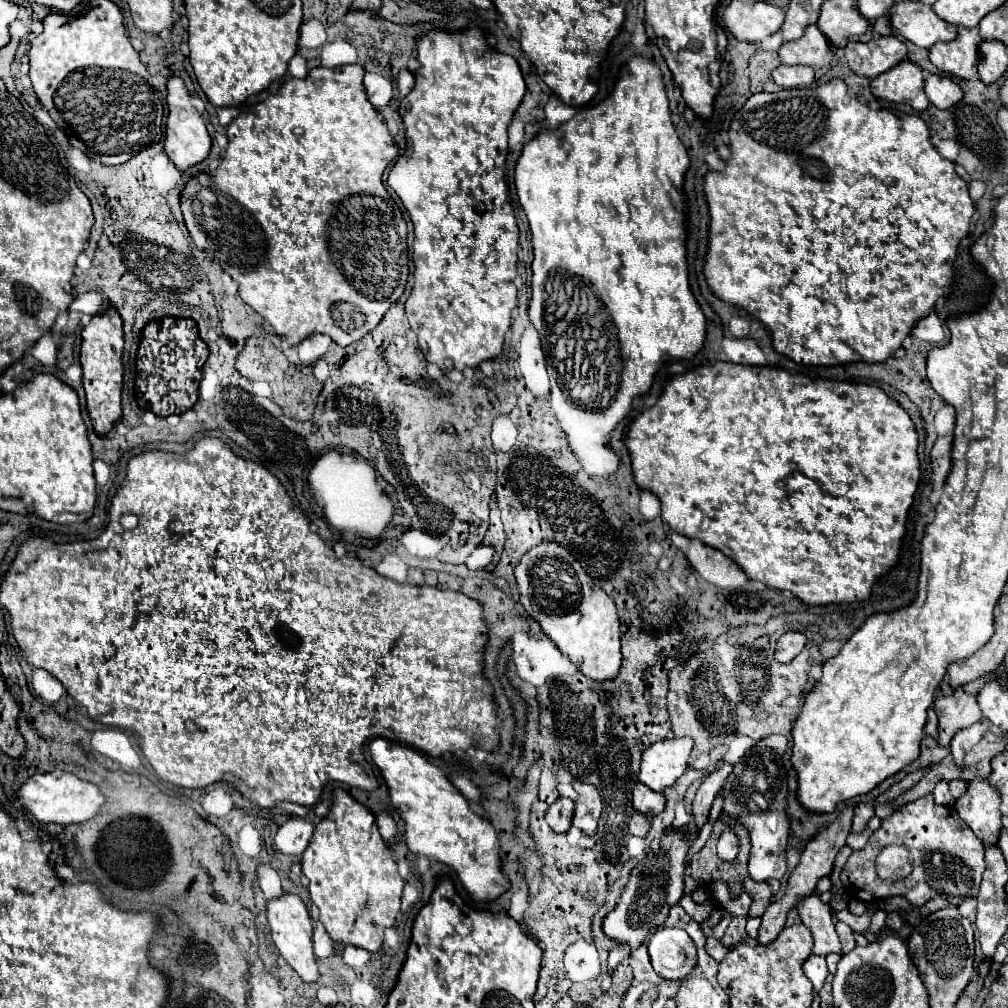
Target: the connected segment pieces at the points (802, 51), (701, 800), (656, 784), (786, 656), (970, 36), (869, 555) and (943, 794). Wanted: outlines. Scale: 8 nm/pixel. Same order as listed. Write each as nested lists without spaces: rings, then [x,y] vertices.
[[[808,26],[800,40],[784,42],[778,50],[784,64],[806,64],[812,68],[828,66],[834,58],[828,38],[818,30],[818,26]]]
[[[720,762],[718,768],[712,774],[708,774],[706,780],[702,782],[702,786],[698,788],[696,798],[692,802],[692,824],[696,826],[698,832],[704,826],[704,822],[708,818],[708,812],[710,812],[710,806],[712,806],[716,794],[720,792],[720,788],[724,786],[730,772],[732,772],[732,766]]]
[[[666,738],[652,744],[642,754],[642,766],[638,780],[650,790],[662,792],[668,786],[674,786],[676,780],[688,768],[688,758],[692,752],[692,738]]]
[[[786,632],[776,644],[776,660],[782,664],[792,662],[802,652],[806,642],[808,640],[802,632]]]
[[[958,28],[958,36],[952,42],[940,42],[930,48],[930,60],[936,68],[954,74],[960,80],[976,78],[978,64],[978,28]]]
[[[732,362],[703,365],[670,378],[658,402],[632,422],[626,438],[626,448],[630,450],[632,458],[634,482],[660,498],[664,524],[668,524],[682,536],[700,538],[704,544],[728,554],[728,558],[740,564],[752,580],[760,580],[776,590],[788,590],[808,606],[868,600],[872,594],[872,584],[882,576],[888,576],[888,570],[892,570],[900,562],[902,540],[906,536],[906,520],[920,482],[920,460],[916,452],[918,434],[908,412],[876,386],[858,382],[834,382],[824,378],[812,380],[808,376],[790,374],[782,368],[772,366],[744,366]]]
[[[938,782],[936,788],[932,790],[932,796],[934,796],[936,804],[954,804],[954,798],[948,792],[948,784],[946,782]]]

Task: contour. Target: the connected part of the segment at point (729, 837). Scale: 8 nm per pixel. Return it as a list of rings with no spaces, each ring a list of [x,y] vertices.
[[[726,828],[718,840],[718,856],[722,860],[734,860],[738,854],[738,840],[730,828]]]

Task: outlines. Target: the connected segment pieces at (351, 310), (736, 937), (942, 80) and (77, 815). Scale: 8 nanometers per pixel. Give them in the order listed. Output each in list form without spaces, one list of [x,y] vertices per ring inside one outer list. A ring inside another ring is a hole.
[[[348,64],[348,66],[338,66],[338,68],[314,68],[310,70],[308,78],[304,80],[286,80],[276,94],[268,96],[264,102],[256,104],[252,112],[240,114],[228,128],[228,148],[226,148],[226,158],[220,162],[216,174],[214,174],[214,184],[212,190],[216,192],[216,204],[210,208],[202,208],[202,184],[200,176],[194,176],[188,180],[184,192],[182,192],[182,214],[186,220],[186,226],[190,230],[192,240],[196,242],[198,248],[208,248],[214,252],[214,258],[220,262],[222,270],[228,272],[238,284],[240,298],[250,304],[264,320],[270,322],[274,332],[288,342],[290,346],[300,344],[304,338],[308,338],[314,332],[330,336],[338,346],[350,346],[352,342],[358,342],[364,338],[372,328],[376,328],[382,320],[382,316],[388,312],[388,308],[402,296],[406,282],[408,282],[408,226],[404,222],[404,216],[392,196],[388,194],[382,174],[386,166],[398,156],[398,144],[394,142],[392,134],[388,132],[388,126],[382,118],[378,118],[376,108],[370,104],[366,96],[366,88],[362,84],[364,78],[364,68],[360,64]],[[200,226],[206,232],[206,242],[200,244]]]
[[[734,916],[732,922],[730,922],[730,926],[728,926],[728,930],[726,930],[726,934],[720,938],[720,942],[724,946],[740,943],[740,940],[744,940],[748,936],[746,930],[744,930],[744,926],[746,926],[746,918],[744,916]]]
[[[930,74],[926,78],[926,96],[936,108],[948,110],[950,106],[954,106],[962,100],[964,92],[952,78]]]
[[[54,770],[48,774],[36,774],[32,778],[26,780],[26,784],[18,790],[18,798],[22,800],[22,808],[32,814],[38,822],[44,824],[80,824],[80,822],[88,822],[92,820],[100,808],[104,806],[106,798],[100,792],[100,788],[92,782],[80,780],[74,774],[62,772],[62,770]]]

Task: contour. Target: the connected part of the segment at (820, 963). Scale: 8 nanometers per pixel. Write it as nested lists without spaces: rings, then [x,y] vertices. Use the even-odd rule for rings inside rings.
[[[810,956],[804,962],[804,972],[810,978],[810,982],[814,984],[814,990],[820,990],[826,976],[828,976],[828,968],[826,968],[826,958],[824,956]]]

